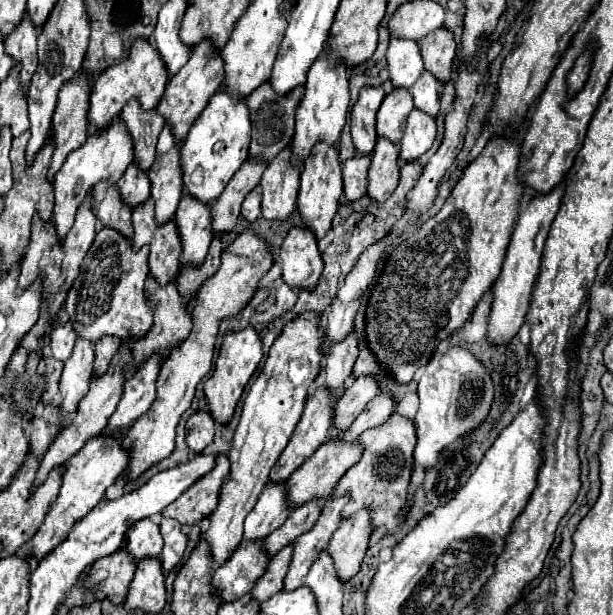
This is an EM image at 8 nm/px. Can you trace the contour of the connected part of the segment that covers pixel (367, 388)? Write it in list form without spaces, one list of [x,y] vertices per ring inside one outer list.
[[[375,374],[359,376],[341,396],[341,400],[335,406],[335,428],[345,430],[353,424],[357,414],[367,406],[369,400],[373,400],[381,392],[379,380]]]

